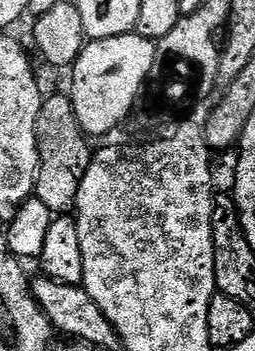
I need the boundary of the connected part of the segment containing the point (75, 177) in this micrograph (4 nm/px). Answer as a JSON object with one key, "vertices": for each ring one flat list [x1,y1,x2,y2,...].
{"vertices":[[47,95,43,99,40,118,36,118,36,142,38,181,34,187,34,196,48,211,54,212,50,214,69,213,77,205,80,182,84,182,84,174,88,170,92,155,91,141,77,121,76,110,73,109,69,95]]}

